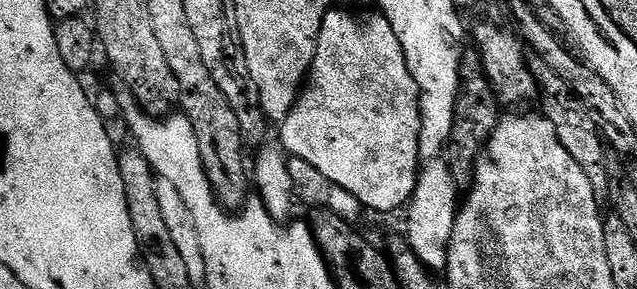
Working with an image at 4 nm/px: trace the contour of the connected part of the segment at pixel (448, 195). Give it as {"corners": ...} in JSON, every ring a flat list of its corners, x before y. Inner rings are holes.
{"corners":[[430,159,421,166,418,182,410,203,405,210,406,233,410,249,420,259,420,263,431,271,445,270,448,263,448,243,452,239,452,227,458,218,460,208,460,189,454,184,450,174,450,166,442,159],[459,193,459,197,458,197]]}

